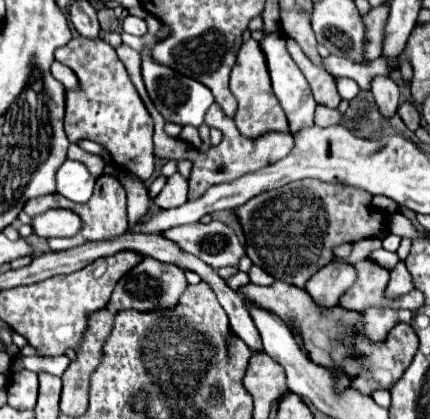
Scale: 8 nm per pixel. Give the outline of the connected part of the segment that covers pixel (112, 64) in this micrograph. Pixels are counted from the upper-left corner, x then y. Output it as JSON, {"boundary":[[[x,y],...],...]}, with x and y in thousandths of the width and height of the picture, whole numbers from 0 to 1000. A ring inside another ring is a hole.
{"boundary":[[[174,86],[142,115],[128,119],[128,143],[160,158],[179,186],[188,210],[184,215],[156,215],[156,243],[151,243],[151,315],[156,329],[165,339],[179,339],[184,329],[207,329],[216,339],[230,339],[240,348],[249,348],[263,387],[286,401],[309,411],[314,420],[323,420],[328,430],[347,430],[356,415],[356,317],[358,296],[333,239],[323,234],[286,148],[272,138],[267,119],[235,91],[193,91],[193,86]]]}

